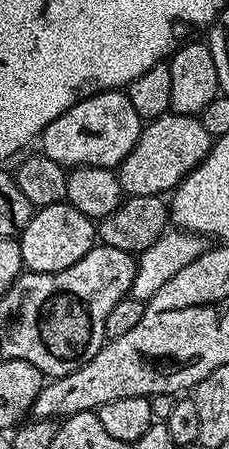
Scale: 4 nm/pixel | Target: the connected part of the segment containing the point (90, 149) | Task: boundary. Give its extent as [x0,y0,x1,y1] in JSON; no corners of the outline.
[40,91,143,169]

